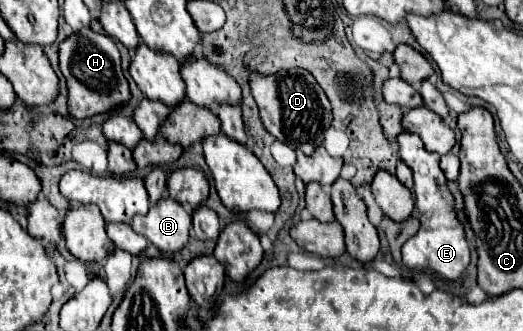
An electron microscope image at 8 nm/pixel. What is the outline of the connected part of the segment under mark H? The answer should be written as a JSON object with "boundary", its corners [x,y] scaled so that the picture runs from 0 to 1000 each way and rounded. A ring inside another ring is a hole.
{"boundary":[[[163,85],[113,133],[113,205],[132,266],[132,344],[147,363],[208,338],[250,302],[247,248],[231,211],[231,163],[212,115]]]}

